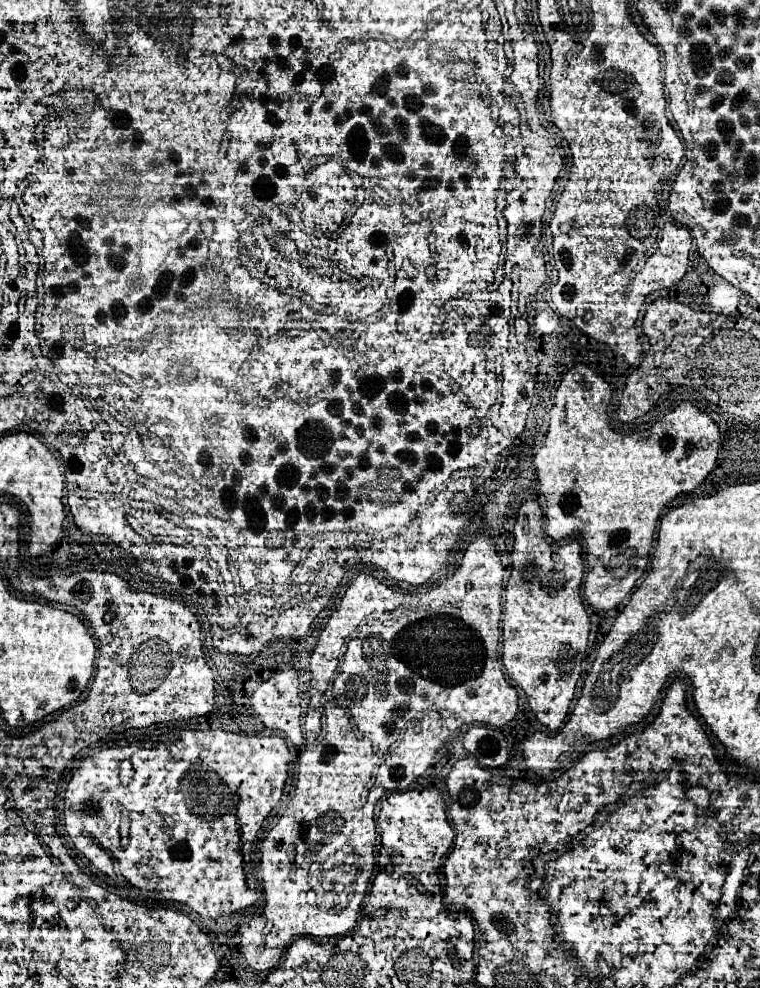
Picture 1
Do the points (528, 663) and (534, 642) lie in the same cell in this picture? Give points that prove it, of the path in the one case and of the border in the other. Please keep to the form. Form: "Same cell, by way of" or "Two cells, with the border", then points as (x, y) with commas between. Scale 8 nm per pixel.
Same cell, by way of (531, 653)

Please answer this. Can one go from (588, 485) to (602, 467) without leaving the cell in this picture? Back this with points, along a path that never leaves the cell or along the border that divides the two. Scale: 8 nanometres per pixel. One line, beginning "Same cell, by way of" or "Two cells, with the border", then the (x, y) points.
Same cell, by way of (588, 484)

